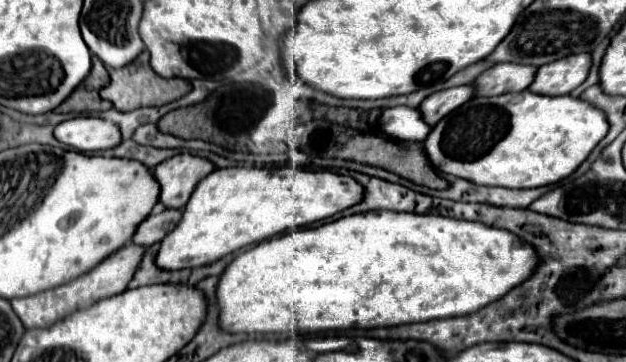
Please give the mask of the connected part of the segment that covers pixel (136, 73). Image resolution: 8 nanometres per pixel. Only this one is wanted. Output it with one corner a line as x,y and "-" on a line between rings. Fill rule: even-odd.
143,51
137,55
135,61
131,61
129,65
121,67
121,69
109,69
109,77
111,83
107,87
103,87
99,91
101,99
107,99
113,103
113,107
117,111
133,111
139,107
161,107
169,101
181,99
185,93
191,91
191,83
185,79
163,79
157,77
157,73
153,73
151,65
149,65
149,53

